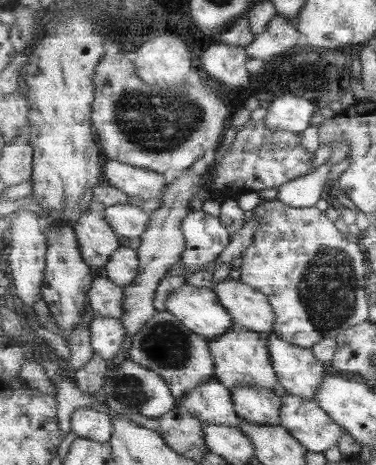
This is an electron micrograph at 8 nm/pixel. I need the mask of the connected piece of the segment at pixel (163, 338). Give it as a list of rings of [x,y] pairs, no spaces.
[[[170,311],[158,312],[140,333],[132,337],[132,341],[134,345],[127,357],[162,375],[170,384],[177,400],[188,396],[198,387],[217,380],[217,361],[209,339],[192,331]]]

